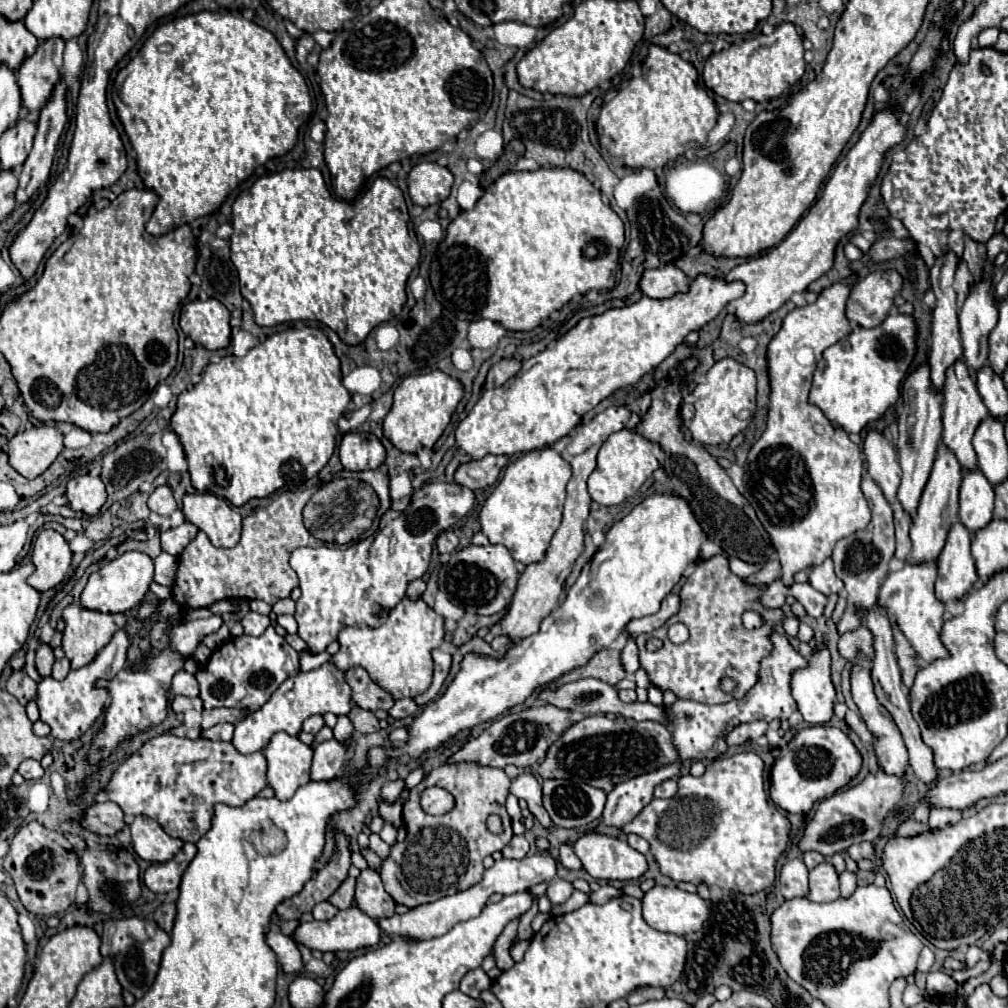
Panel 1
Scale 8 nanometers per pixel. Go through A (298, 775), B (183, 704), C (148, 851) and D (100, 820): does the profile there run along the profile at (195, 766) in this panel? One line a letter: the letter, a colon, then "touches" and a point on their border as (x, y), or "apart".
A: touches (266, 767)
B: apart
C: touches (161, 827)
D: touches (115, 803)

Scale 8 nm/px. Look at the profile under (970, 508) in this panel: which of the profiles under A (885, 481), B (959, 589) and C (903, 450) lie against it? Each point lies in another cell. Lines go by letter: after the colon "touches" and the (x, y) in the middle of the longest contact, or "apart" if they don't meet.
A: apart
B: touches (965, 526)
C: apart

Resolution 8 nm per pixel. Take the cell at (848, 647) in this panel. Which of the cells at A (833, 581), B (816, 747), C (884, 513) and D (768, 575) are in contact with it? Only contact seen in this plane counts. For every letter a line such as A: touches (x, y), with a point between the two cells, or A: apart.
A: apart
B: apart
C: touches (849, 631)
D: apart

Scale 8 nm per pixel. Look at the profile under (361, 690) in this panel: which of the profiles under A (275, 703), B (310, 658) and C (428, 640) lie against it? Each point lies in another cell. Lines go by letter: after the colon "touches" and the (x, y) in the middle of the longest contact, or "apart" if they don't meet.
A: touches (349, 687)
B: apart
C: touches (372, 680)

